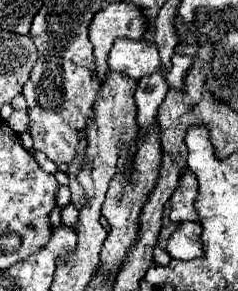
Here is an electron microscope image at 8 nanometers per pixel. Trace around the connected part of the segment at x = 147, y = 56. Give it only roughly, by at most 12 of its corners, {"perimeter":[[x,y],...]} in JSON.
{"perimeter":[[117,39],[109,51],[111,71],[135,81],[161,65],[155,45]]}

